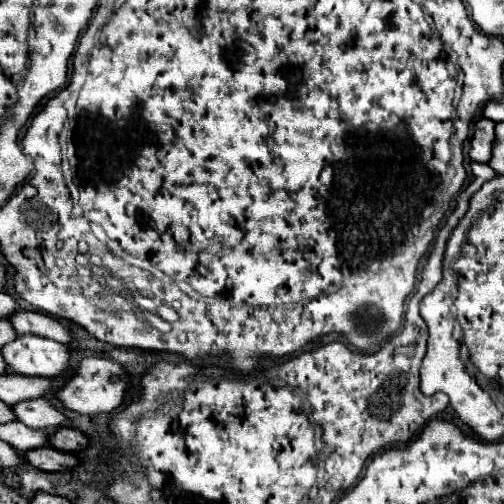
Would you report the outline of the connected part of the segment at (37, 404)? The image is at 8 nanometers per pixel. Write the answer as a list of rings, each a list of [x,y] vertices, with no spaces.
[[[30,399],[12,405],[12,413],[16,421],[22,421],[24,425],[38,429],[38,431],[54,431],[62,425],[68,425],[68,419],[46,399]]]

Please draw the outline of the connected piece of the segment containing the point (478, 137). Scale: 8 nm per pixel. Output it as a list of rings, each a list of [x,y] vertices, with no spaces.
[[[478,117],[474,135],[470,139],[470,159],[478,163],[486,163],[492,155],[492,139],[494,139],[494,121],[486,117]]]

